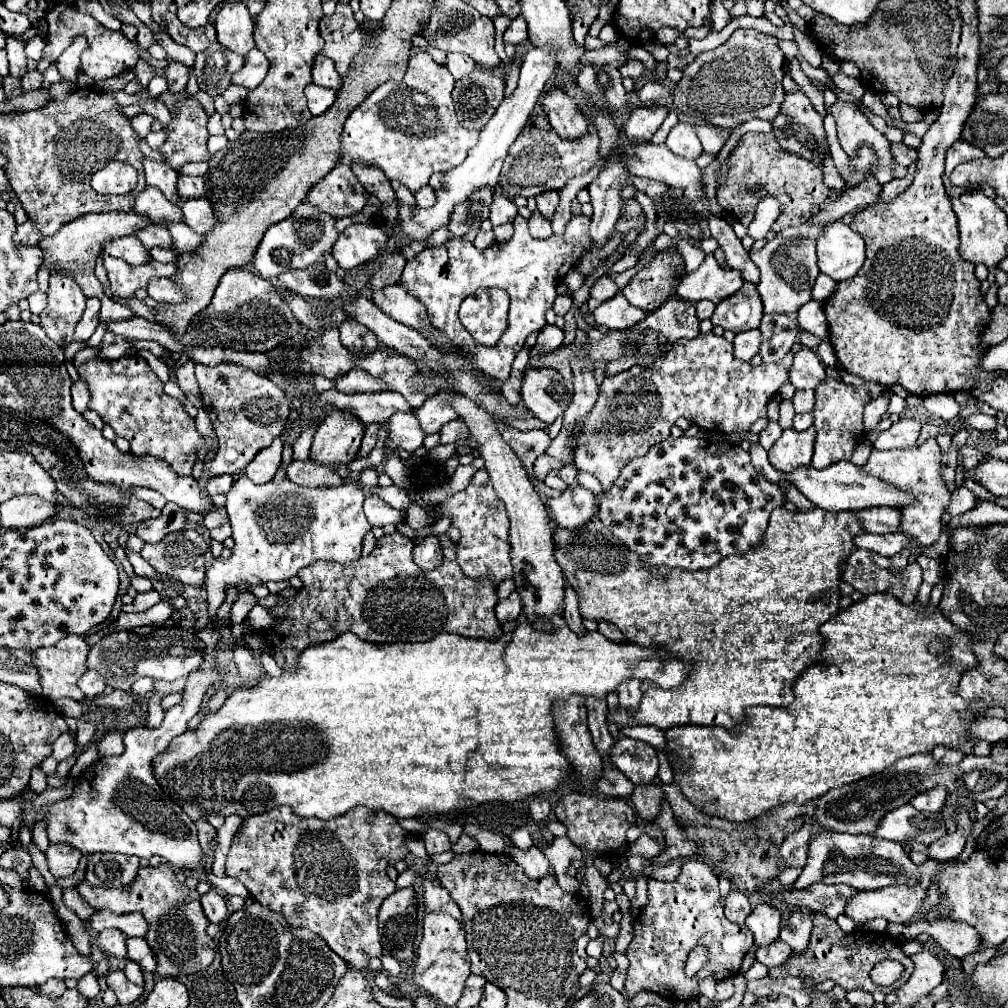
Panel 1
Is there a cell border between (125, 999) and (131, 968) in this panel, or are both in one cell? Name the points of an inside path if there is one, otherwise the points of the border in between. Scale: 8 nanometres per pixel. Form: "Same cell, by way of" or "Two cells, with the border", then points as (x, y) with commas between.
Two cells, with the border (123, 970), (124, 974), (126, 975), (126, 978), (128, 978), (130, 982), (133, 982), (138, 986), (143, 986)

